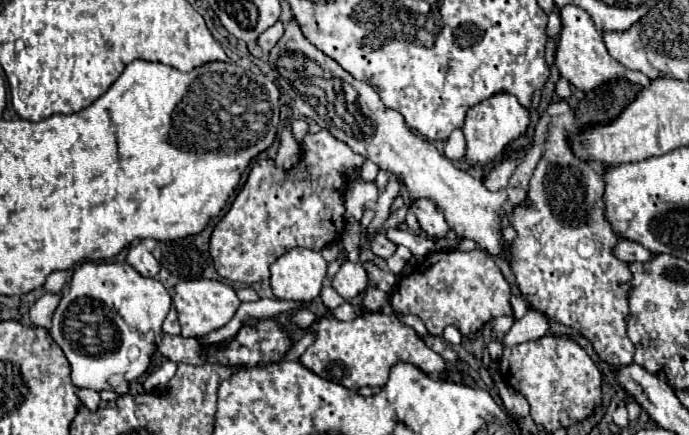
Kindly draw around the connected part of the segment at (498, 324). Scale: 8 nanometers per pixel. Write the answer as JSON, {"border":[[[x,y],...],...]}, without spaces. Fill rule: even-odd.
{"border":[[[509,316],[495,318],[489,322],[495,341],[501,342],[503,336],[511,329],[514,319]]]}

